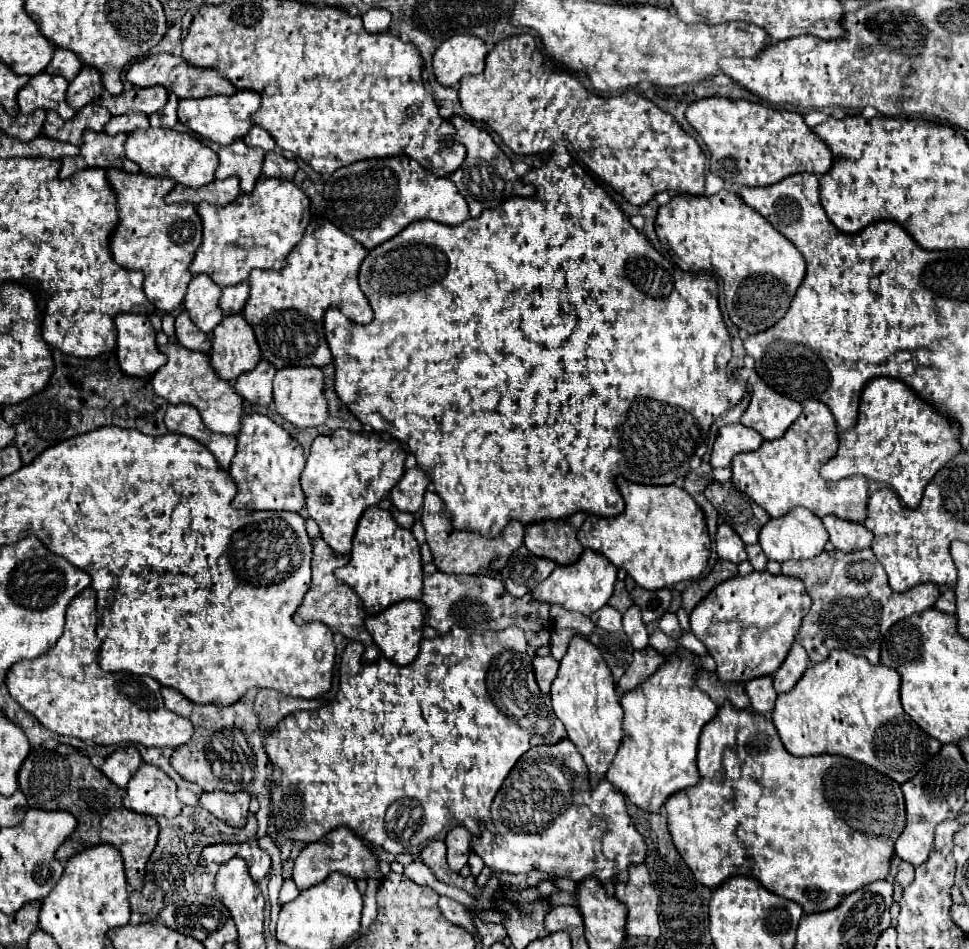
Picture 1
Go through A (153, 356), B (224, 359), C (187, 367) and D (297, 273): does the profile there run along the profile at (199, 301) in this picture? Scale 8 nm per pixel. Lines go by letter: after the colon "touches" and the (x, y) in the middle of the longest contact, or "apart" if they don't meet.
A: apart
B: touches (216, 325)
C: apart
D: apart

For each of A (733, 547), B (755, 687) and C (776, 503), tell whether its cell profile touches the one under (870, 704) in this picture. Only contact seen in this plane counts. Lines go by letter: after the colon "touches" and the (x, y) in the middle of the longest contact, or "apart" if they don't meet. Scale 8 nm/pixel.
A: apart
B: touches (774, 703)
C: apart

